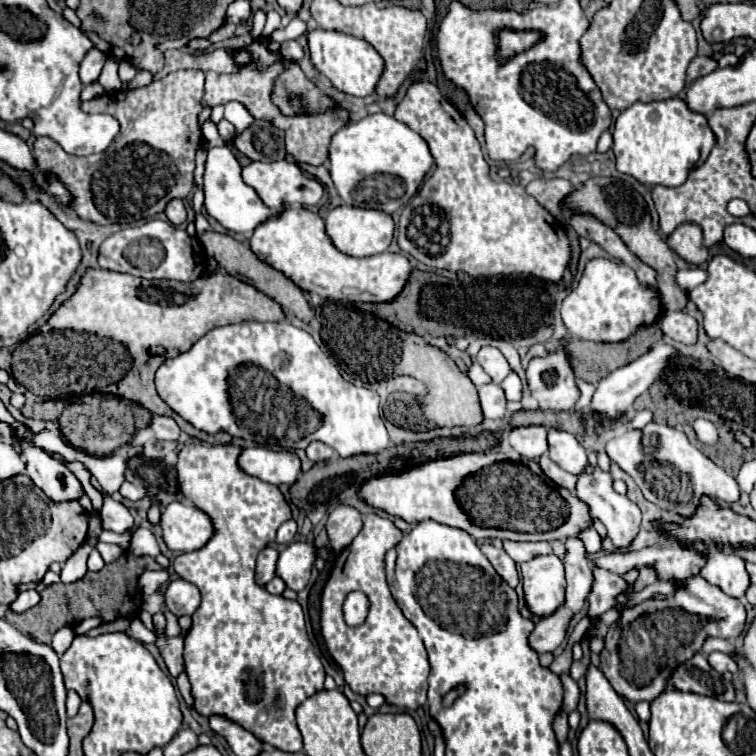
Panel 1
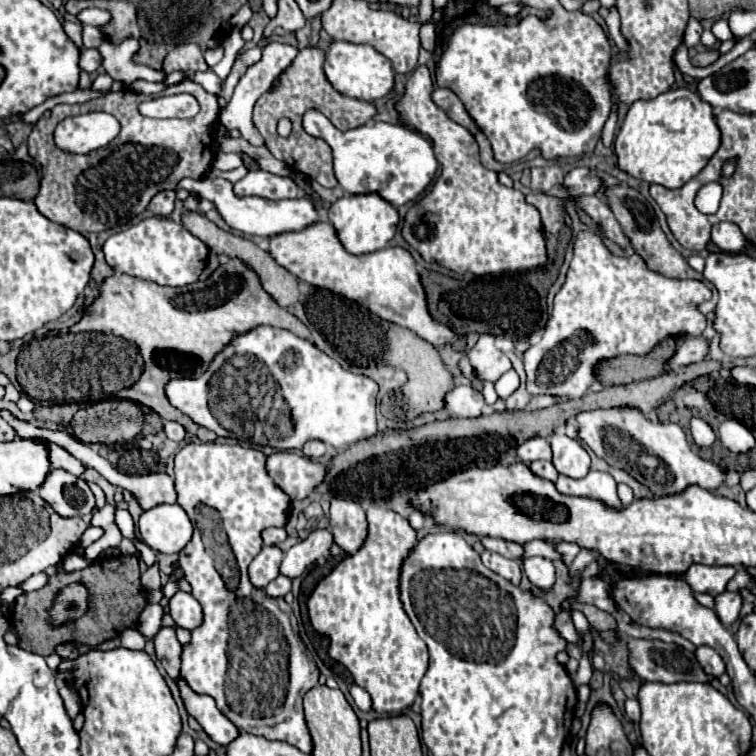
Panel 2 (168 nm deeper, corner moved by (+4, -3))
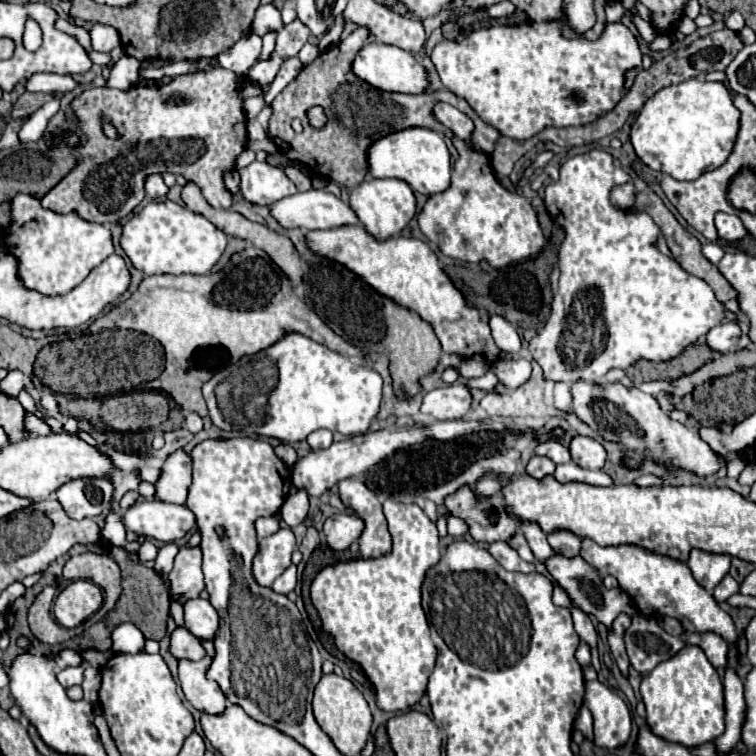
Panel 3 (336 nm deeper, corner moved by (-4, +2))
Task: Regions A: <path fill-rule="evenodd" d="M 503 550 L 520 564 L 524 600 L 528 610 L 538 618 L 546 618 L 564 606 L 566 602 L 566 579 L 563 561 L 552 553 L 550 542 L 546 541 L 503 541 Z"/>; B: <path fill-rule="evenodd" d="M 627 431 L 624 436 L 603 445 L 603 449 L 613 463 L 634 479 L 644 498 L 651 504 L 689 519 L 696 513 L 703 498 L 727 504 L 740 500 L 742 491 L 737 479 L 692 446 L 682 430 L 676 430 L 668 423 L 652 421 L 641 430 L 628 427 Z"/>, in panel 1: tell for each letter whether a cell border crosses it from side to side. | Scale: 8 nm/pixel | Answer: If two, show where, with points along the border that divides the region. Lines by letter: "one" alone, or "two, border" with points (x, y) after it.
A: two, border (553, 553), (536, 555), (520, 564)
B: one

